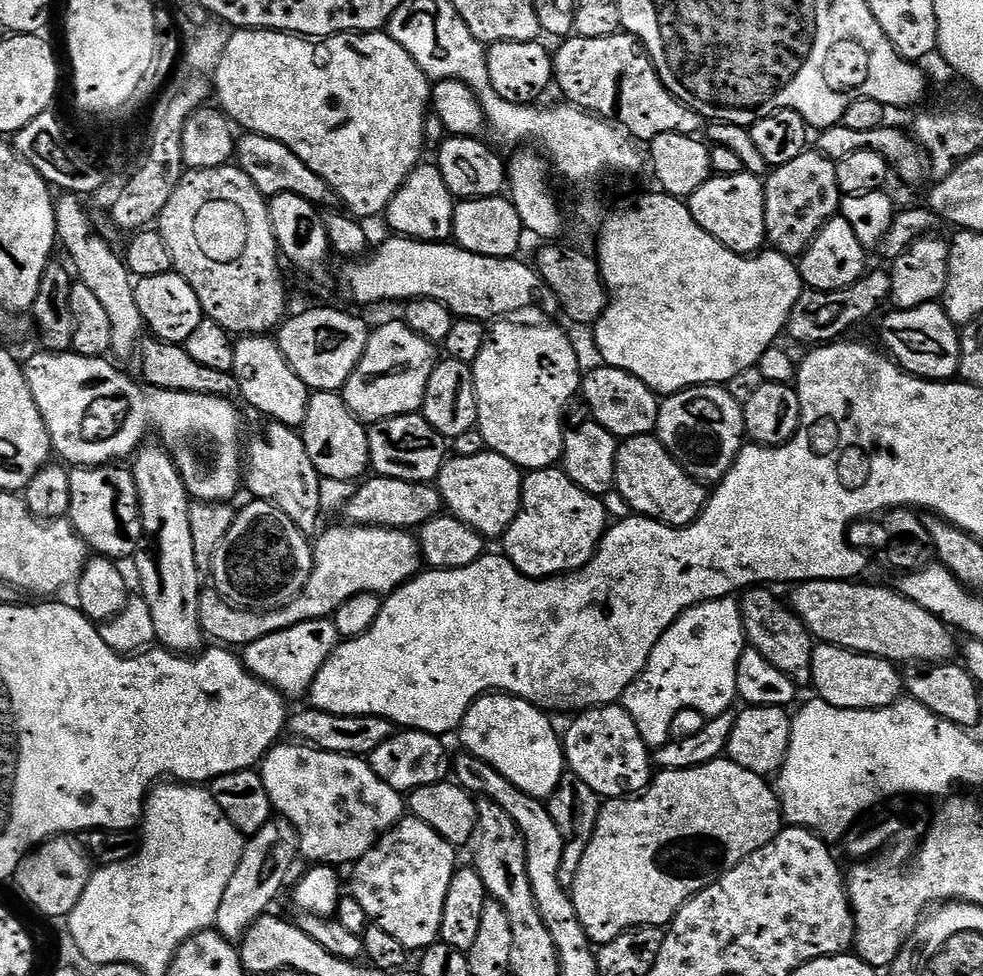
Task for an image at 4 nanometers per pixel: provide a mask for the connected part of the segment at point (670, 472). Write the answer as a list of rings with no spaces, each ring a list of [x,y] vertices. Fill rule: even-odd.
[[[655,435],[620,440],[616,449],[615,491],[629,504],[633,513],[648,516],[672,528],[687,528],[697,520],[708,503],[709,489],[684,473],[682,465],[664,448]]]

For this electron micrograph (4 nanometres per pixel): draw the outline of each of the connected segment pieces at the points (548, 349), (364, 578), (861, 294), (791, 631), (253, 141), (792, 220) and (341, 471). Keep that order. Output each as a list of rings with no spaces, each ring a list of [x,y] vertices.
[[[504,318],[493,323],[487,329],[482,354],[470,365],[472,377],[474,378],[474,390],[476,391],[476,427],[479,428],[484,439],[485,449],[489,452],[502,454],[502,458],[510,458],[510,462],[517,464],[521,470],[535,470],[537,468],[553,467],[563,457],[564,454],[564,434],[565,425],[560,425],[564,420],[564,407],[572,400],[572,395],[579,393],[582,388],[582,367],[580,360],[576,357],[576,348],[572,345],[572,340],[560,328],[555,328],[552,324],[512,324],[511,319]]]
[[[365,524],[345,525],[338,528],[325,527],[315,537],[317,540],[314,540],[312,549],[310,578],[304,589],[281,608],[272,608],[269,612],[234,608],[215,587],[201,587],[198,618],[205,637],[217,645],[243,650],[250,642],[266,638],[266,634],[274,634],[278,630],[286,630],[302,622],[331,617],[338,610],[338,606],[342,606],[342,602],[358,594],[383,597],[395,588],[401,588],[421,571],[420,547],[417,537],[411,531],[403,528],[374,528]]]
[[[869,271],[857,284],[851,284],[837,292],[813,292],[806,290],[794,302],[794,310],[790,310],[790,318],[786,336],[807,346],[831,344],[843,337],[855,324],[875,317],[881,311],[880,307],[889,303],[892,294],[892,278],[887,271]]]
[[[753,586],[743,593],[741,612],[745,641],[772,666],[795,681],[797,687],[809,687],[812,681],[814,638],[791,607],[785,601],[783,604],[772,592],[775,591],[768,586]]]
[[[244,132],[237,139],[234,149],[235,167],[242,169],[254,182],[254,186],[265,198],[271,198],[278,194],[298,194],[298,198],[306,198],[311,204],[325,206],[324,204],[333,203],[334,197],[330,186],[294,150],[282,146],[282,142],[274,142],[274,138],[259,136],[257,132]]]
[[[805,150],[798,158],[777,164],[763,181],[766,240],[783,256],[799,258],[811,246],[826,218],[837,215],[842,199],[838,186],[836,161],[823,156],[819,150]]]
[[[313,391],[309,395],[302,435],[306,454],[310,454],[310,462],[314,462],[321,477],[356,482],[365,475],[364,471],[369,471],[368,428],[348,409],[340,392]]]

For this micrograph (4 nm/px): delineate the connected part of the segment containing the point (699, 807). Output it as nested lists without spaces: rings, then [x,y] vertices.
[[[727,758],[711,760],[702,766],[694,766],[686,770],[657,771],[643,794],[631,798],[609,799],[599,809],[598,815],[600,817],[596,820],[596,829],[593,830],[592,837],[587,837],[584,853],[570,889],[578,922],[582,922],[582,930],[586,930],[588,939],[596,946],[610,943],[631,928],[664,928],[671,924],[685,902],[710,885],[717,884],[730,869],[742,863],[747,856],[762,850],[762,846],[769,844],[780,833],[782,827],[782,809],[775,787],[765,777],[754,774]]]

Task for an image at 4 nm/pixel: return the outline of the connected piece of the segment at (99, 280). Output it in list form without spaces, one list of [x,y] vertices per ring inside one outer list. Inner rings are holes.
[[[64,194],[55,201],[56,234],[62,248],[64,244],[69,258],[72,259],[73,265],[71,264],[71,267],[74,269],[79,283],[90,286],[90,290],[98,298],[99,304],[105,308],[106,315],[110,317],[110,330],[112,331],[111,355],[117,361],[128,360],[131,356],[133,359],[138,348],[138,341],[145,331],[144,319],[138,310],[138,302],[136,301],[134,277],[128,271],[128,267],[124,265],[123,255],[119,251],[115,252],[96,233],[80,200],[79,195]]]

